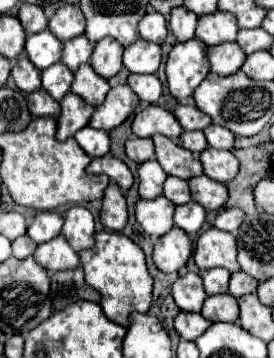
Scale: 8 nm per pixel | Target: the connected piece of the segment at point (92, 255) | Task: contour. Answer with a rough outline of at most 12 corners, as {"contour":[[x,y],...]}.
{"contour":[[102,230],[80,252],[86,282],[108,320],[128,326],[148,312],[144,252]]}

